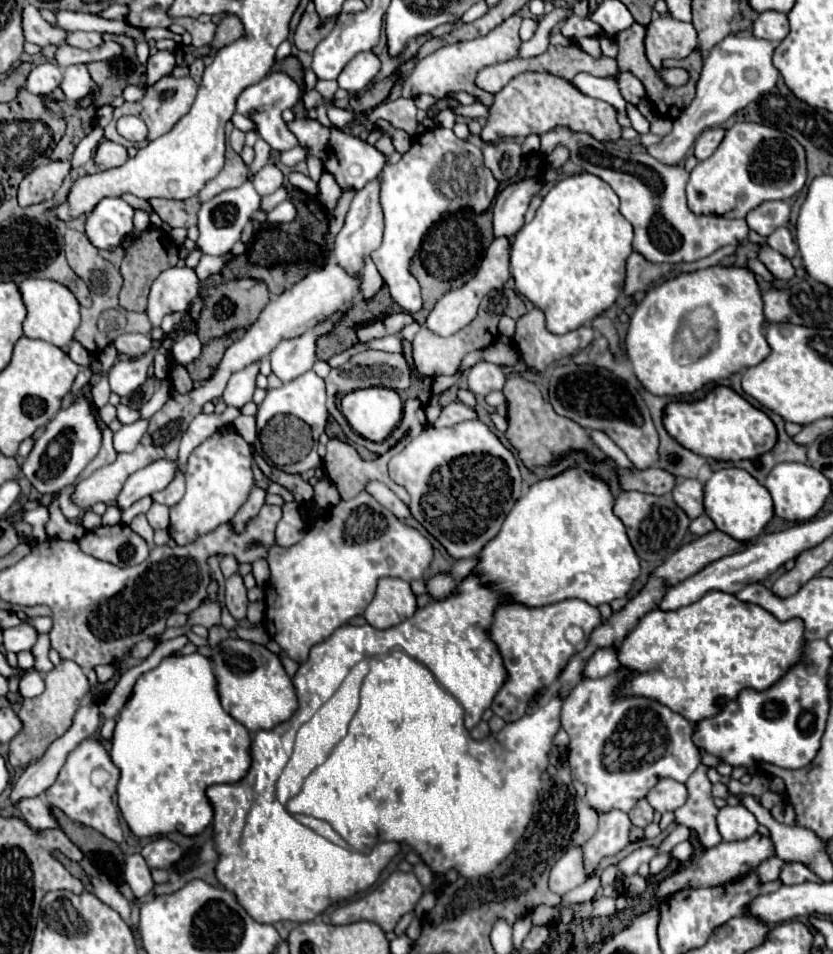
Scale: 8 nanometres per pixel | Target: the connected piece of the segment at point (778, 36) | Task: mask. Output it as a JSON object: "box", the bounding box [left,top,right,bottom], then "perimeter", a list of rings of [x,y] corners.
{"box":[751,12,789,42],"perimeter":[[[763,12],[757,16],[757,20],[751,26],[751,32],[755,38],[763,38],[769,42],[781,42],[789,34],[789,22],[787,16],[781,12]]]}

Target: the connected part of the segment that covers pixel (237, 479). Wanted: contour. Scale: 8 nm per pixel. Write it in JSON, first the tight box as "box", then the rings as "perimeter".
{"box":[169,428,255,546],"perimeter":[[[231,428],[215,432],[191,452],[185,468],[185,496],[179,504],[171,506],[169,534],[179,546],[195,542],[199,536],[215,530],[219,524],[225,524],[235,516],[235,512],[247,500],[255,482],[251,464],[253,458],[249,444]]]}

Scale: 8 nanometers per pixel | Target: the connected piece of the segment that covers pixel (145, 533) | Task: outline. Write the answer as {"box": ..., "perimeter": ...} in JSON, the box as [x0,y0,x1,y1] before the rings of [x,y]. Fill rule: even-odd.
{"box":[129,514,153,546],"perimeter":[[[145,514],[135,516],[135,518],[133,518],[133,522],[131,522],[129,526],[131,526],[131,530],[133,530],[133,532],[137,532],[141,538],[145,538],[145,542],[147,542],[149,546],[153,546],[153,528],[149,526],[149,522],[147,522]]]}

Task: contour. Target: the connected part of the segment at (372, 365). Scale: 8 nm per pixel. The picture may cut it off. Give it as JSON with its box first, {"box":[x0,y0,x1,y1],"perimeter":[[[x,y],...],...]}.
{"box":[325,350,411,454],"perimeter":[[[369,350],[369,352],[361,352],[357,356],[353,356],[347,364],[343,364],[341,368],[333,368],[331,374],[325,378],[325,384],[327,384],[327,410],[329,414],[339,422],[339,426],[343,428],[343,432],[347,434],[347,438],[355,444],[361,444],[365,446],[367,450],[375,452],[375,454],[385,454],[387,450],[391,450],[405,434],[409,434],[411,430],[403,430],[403,428],[397,428],[395,434],[391,434],[385,442],[381,444],[375,444],[375,442],[369,442],[365,440],[363,436],[359,436],[349,424],[347,420],[343,418],[339,406],[337,406],[337,398],[347,394],[347,392],[353,392],[353,390],[359,390],[359,388],[369,388],[369,386],[387,386],[391,390],[407,390],[409,388],[409,366],[403,358],[403,354],[387,354],[387,352],[377,352],[377,350]]]}

